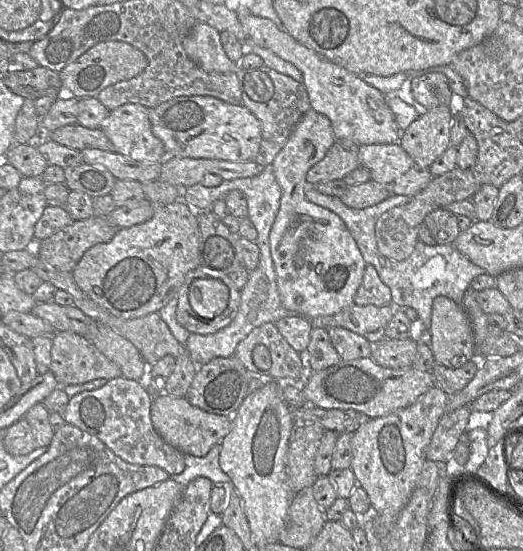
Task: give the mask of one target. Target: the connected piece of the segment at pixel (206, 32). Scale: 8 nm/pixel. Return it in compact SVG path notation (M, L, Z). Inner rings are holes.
M197 22L194 25L184 39L183 47L188 57L206 72L237 73L239 63L231 61L226 55L221 43L220 32L204 22Z

